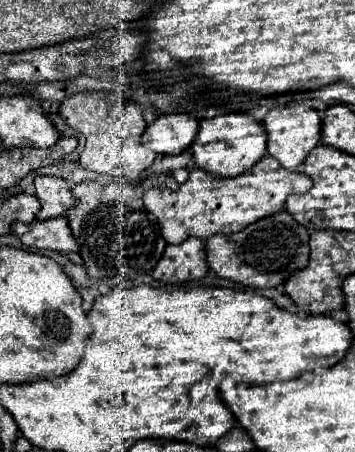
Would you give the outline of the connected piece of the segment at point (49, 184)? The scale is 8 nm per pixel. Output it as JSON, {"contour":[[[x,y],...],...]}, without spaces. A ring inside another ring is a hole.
{"contour":[[[38,176],[34,180],[34,188],[36,188],[36,196],[40,198],[40,204],[42,204],[42,208],[36,216],[38,220],[64,216],[66,210],[78,202],[74,198],[74,194],[70,192],[70,188],[66,186],[66,182],[56,176]]]}

